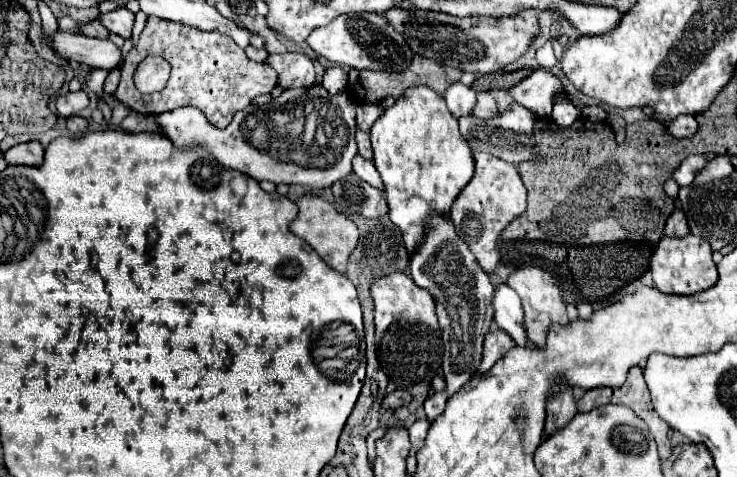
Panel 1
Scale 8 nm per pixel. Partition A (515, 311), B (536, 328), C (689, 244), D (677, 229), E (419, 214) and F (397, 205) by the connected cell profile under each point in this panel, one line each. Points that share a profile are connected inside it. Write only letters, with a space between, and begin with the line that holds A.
A
B
C
D
E F

